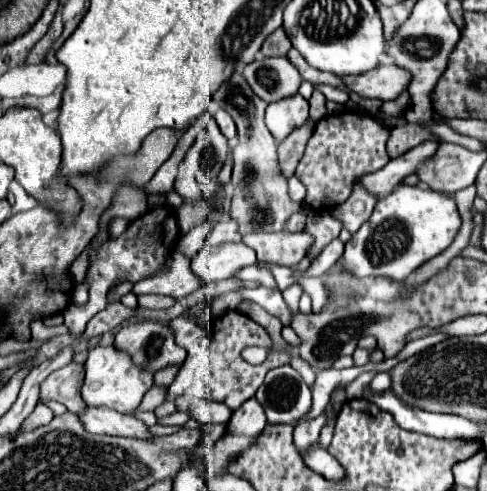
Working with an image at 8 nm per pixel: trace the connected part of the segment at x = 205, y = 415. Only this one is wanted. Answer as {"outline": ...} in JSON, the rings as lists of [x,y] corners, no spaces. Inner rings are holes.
{"outline":[[[194,399],[190,405],[190,415],[206,425],[226,423],[230,419],[230,413],[232,411],[228,407],[224,407],[218,401],[210,401],[210,399]]]}

